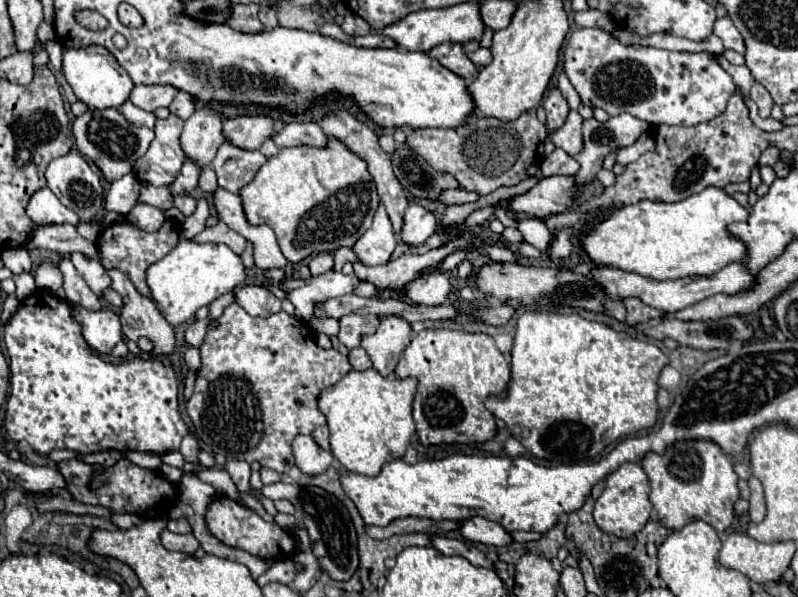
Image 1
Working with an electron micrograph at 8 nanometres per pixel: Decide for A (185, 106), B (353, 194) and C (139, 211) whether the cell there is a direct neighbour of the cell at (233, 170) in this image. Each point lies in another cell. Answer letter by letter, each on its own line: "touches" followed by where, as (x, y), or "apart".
A: apart
B: touches (253, 176)
C: apart

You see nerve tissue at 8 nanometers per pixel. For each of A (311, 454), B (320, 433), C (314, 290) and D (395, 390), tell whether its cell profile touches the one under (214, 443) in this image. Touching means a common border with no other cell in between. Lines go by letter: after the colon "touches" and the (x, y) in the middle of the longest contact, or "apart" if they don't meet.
A: touches (291, 445)
B: touches (316, 427)
C: touches (300, 319)
D: touches (323, 389)

